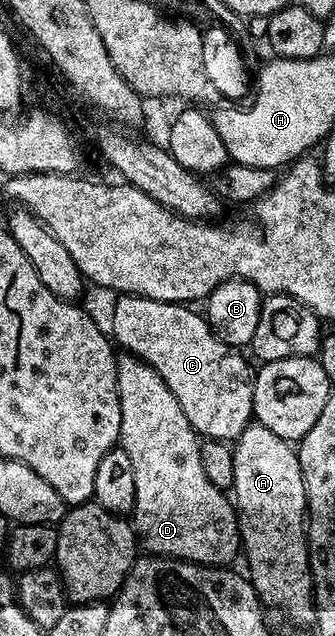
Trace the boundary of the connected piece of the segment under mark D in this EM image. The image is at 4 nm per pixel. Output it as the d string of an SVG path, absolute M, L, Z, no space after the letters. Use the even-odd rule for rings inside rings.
M135 355L117 356L116 385L120 397L120 433L118 443L132 461L136 480L136 501L132 512L132 526L139 544L147 547L149 554L163 559L183 559L186 563L200 563L203 567L225 568L240 555L238 513L231 496L212 485L201 465L201 442L192 429L180 401L172 397L172 389L164 385L160 373Z

